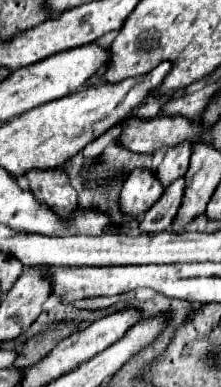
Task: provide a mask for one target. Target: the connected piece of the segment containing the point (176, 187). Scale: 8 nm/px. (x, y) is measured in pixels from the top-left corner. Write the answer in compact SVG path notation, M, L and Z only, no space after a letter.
M183 178L175 180L175 184L169 186L163 192L163 196L151 206L151 210L147 210L141 216L141 222L139 222L141 234L157 234L157 232L163 232L171 226L171 222L181 206L183 188L185 188L185 180Z

